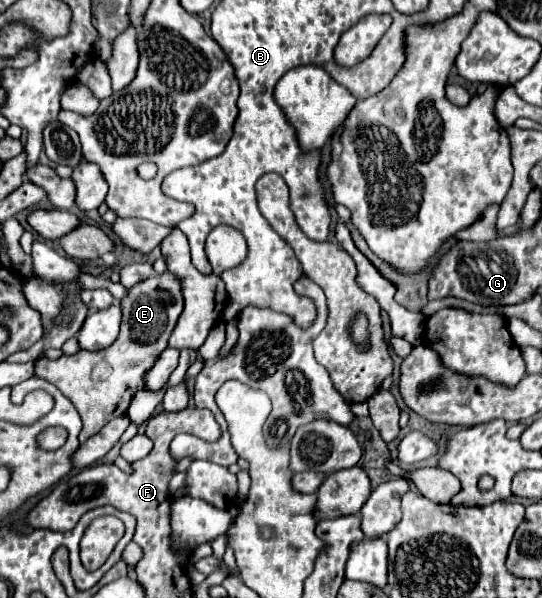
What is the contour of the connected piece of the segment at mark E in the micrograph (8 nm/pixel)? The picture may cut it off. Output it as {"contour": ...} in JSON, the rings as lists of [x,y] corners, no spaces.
{"contour":[[[162,273],[148,277],[130,289],[120,301],[124,305],[124,319],[118,339],[100,351],[78,351],[76,355],[62,355],[56,361],[36,361],[36,375],[54,383],[76,407],[84,423],[80,441],[96,435],[112,417],[124,415],[138,389],[144,389],[144,371],[168,347],[168,337],[184,309],[182,283],[176,275]]]}

